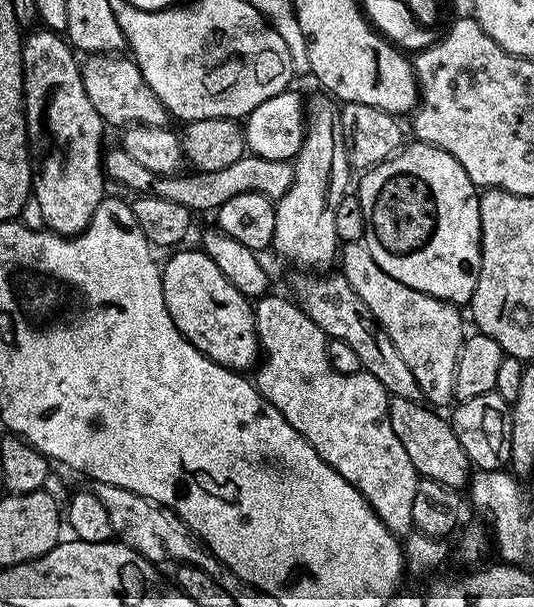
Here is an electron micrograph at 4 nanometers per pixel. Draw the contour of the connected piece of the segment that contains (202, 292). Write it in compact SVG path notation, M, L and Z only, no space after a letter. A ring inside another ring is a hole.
M180 248L168 263L163 263L164 299L166 308L182 336L194 344L210 360L228 370L248 372L261 357L260 337L256 335L256 311L253 303L210 260L203 249Z

